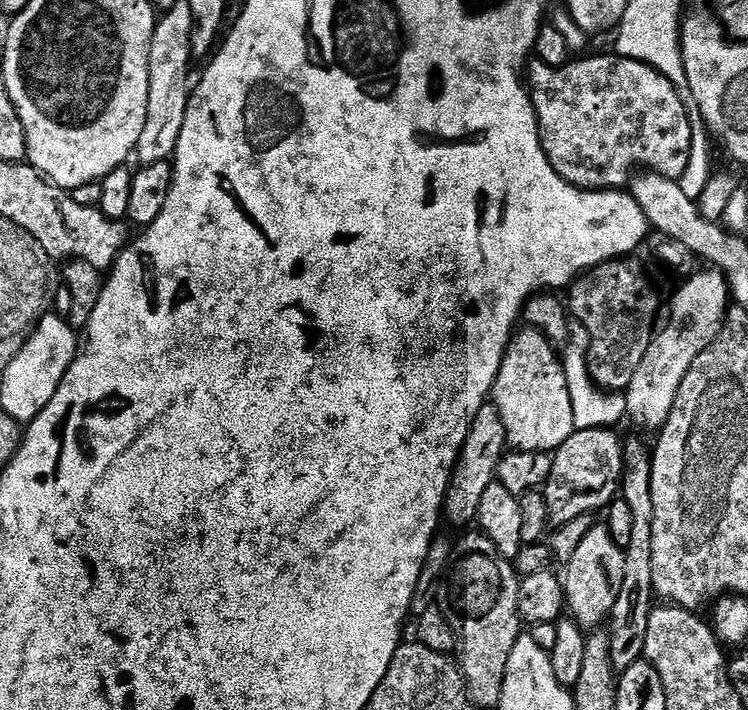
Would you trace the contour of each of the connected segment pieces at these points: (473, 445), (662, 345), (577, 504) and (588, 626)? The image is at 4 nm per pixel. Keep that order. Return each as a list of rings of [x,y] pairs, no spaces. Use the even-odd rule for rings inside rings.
[[[486,402],[468,431],[466,442],[460,451],[460,457],[452,467],[452,477],[448,483],[448,492],[444,495],[443,519],[452,524],[468,524],[476,520],[478,506],[482,503],[484,492],[496,480],[496,471],[509,447],[506,426],[502,426],[502,414],[498,406]]]
[[[719,270],[707,271],[693,272],[673,294],[668,325],[664,329],[661,327],[653,335],[650,350],[646,350],[638,370],[634,370],[634,378],[630,378],[630,386],[626,390],[630,397],[627,415],[644,428],[659,430],[664,427],[670,418],[678,386],[682,386],[682,378],[686,378],[690,366],[694,366],[694,358],[698,358],[698,354],[702,354],[702,350],[706,350],[714,342],[714,338],[720,333],[724,317],[728,314],[728,277]]]
[[[611,427],[596,429],[576,429],[552,453],[550,478],[542,489],[548,507],[548,522],[553,529],[566,526],[566,522],[574,522],[574,518],[596,514],[596,511],[607,509],[620,492],[620,480],[624,477],[624,440],[619,431]]]
[[[593,523],[590,534],[586,534],[586,538],[582,538],[578,550],[574,550],[574,558],[566,561],[565,568],[568,569],[562,572],[562,579],[567,611],[581,628],[585,630],[599,629],[614,610],[614,602],[618,602],[618,590],[622,590],[622,578],[626,575],[624,549],[618,546],[618,542],[614,542],[607,523]]]

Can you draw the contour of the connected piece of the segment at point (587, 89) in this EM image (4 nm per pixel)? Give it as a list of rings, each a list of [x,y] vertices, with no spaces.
[[[609,54],[609,56],[588,56],[573,59],[571,62],[563,64],[560,68],[546,66],[546,62],[533,59],[526,68],[526,80],[530,85],[530,95],[532,105],[536,111],[536,124],[540,127],[540,141],[542,150],[554,166],[556,173],[568,184],[573,184],[575,188],[581,190],[620,190],[631,181],[637,170],[647,170],[657,172],[671,180],[679,180],[682,174],[686,174],[686,162],[690,162],[690,148],[692,146],[692,121],[693,117],[688,116],[689,105],[685,97],[678,94],[678,90],[669,82],[658,70],[654,70],[648,64],[643,64],[637,60],[631,60],[625,56]]]

